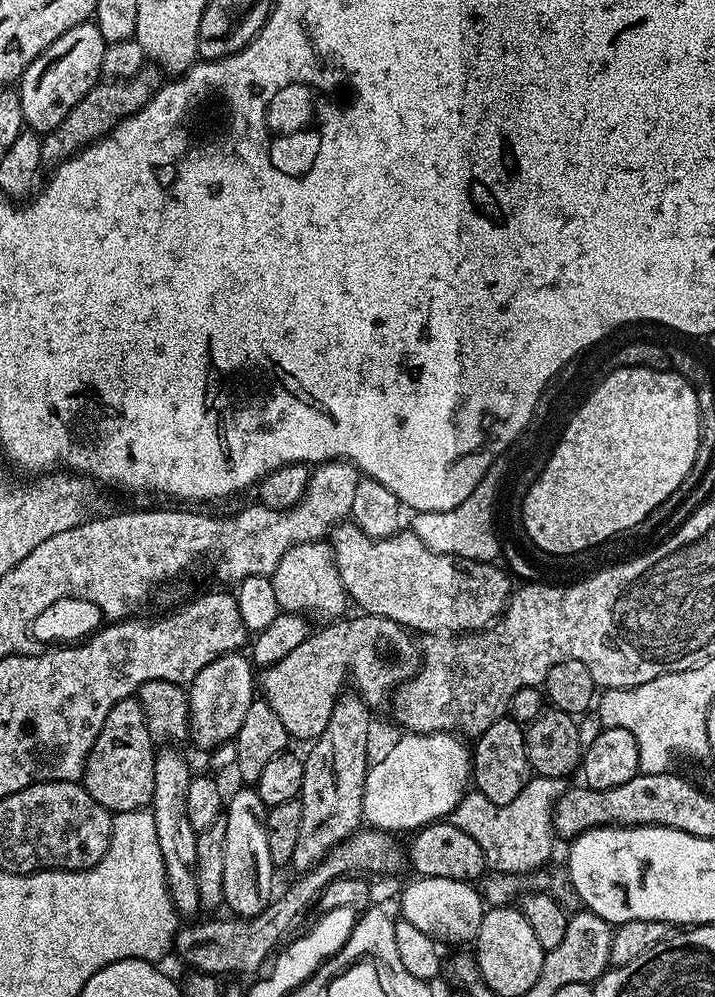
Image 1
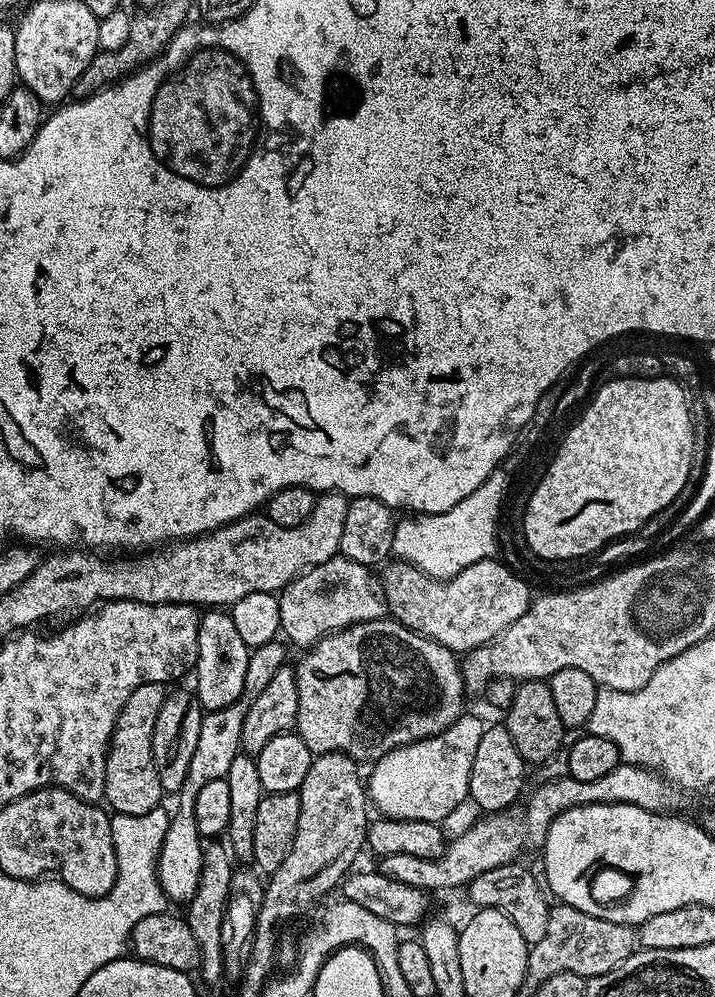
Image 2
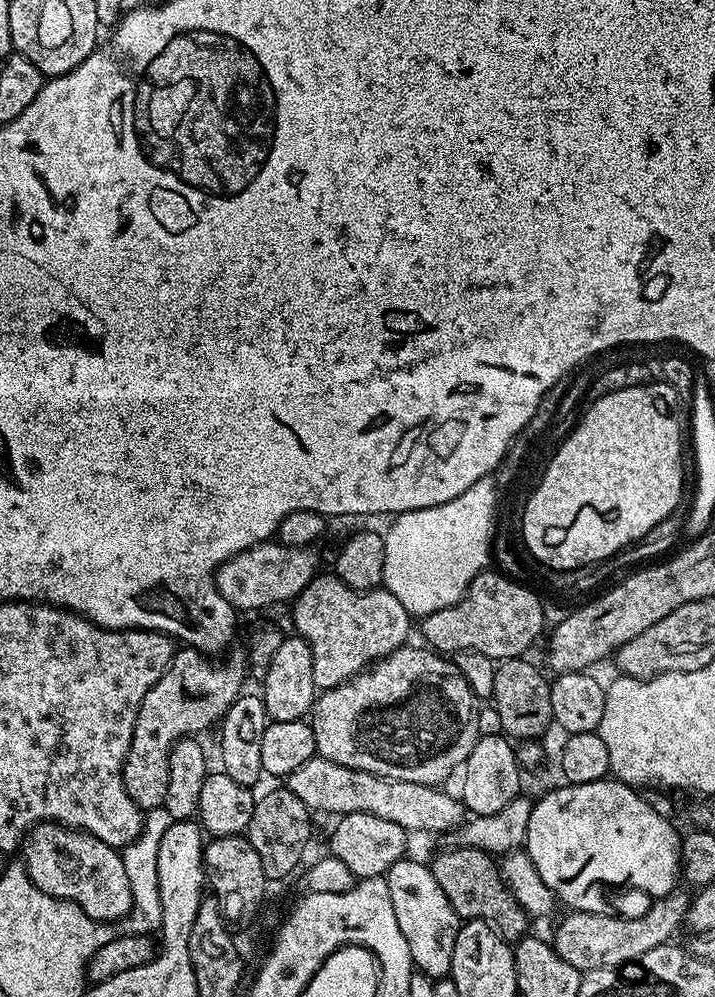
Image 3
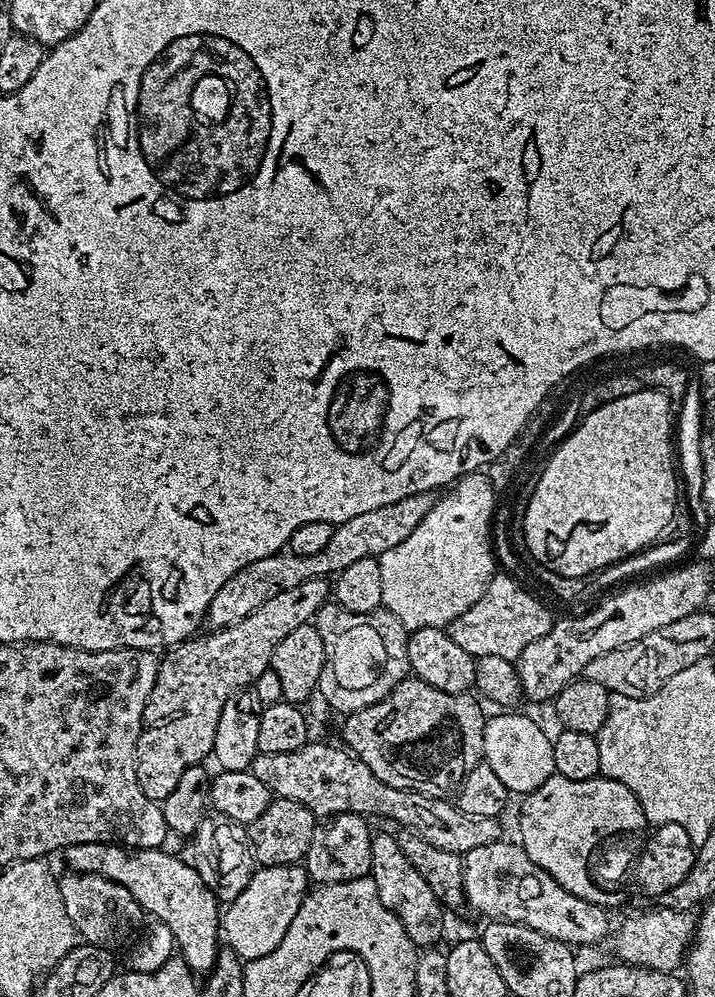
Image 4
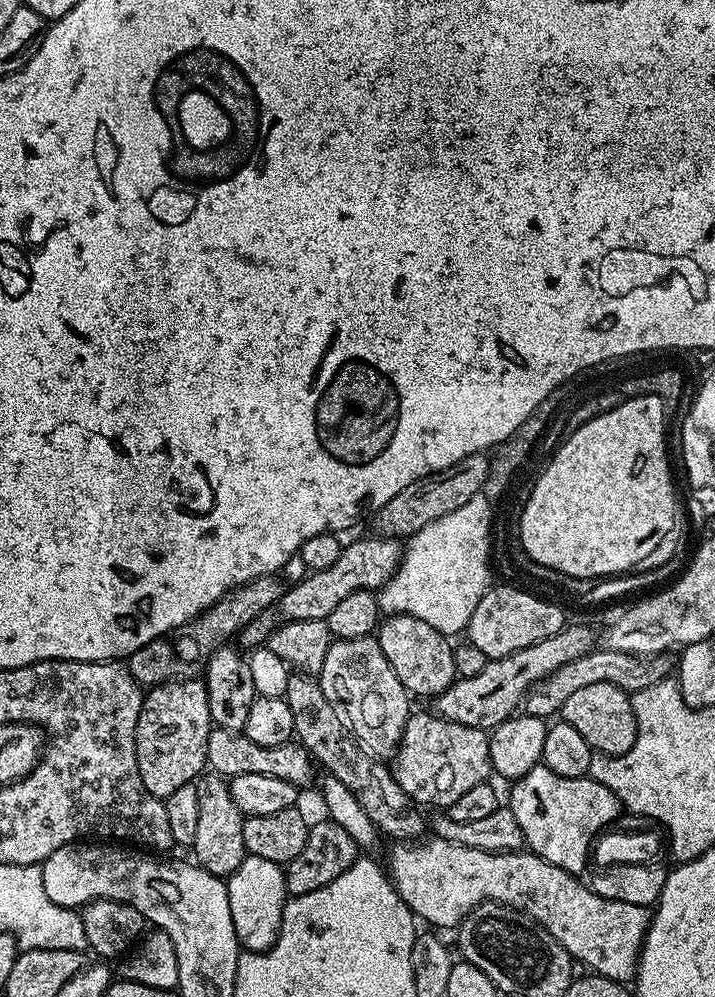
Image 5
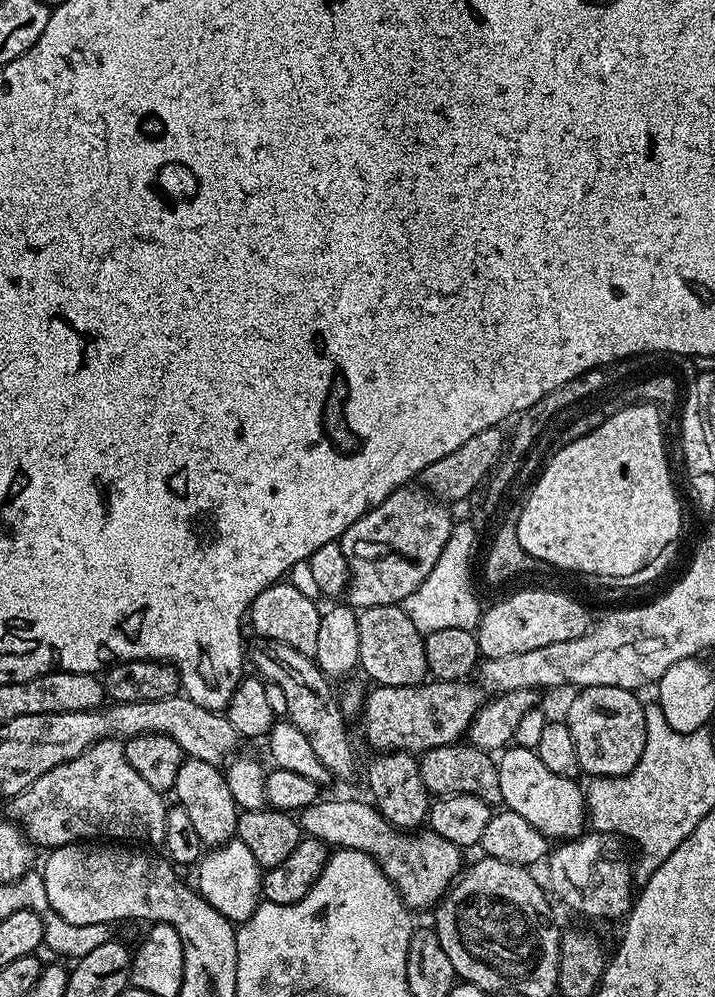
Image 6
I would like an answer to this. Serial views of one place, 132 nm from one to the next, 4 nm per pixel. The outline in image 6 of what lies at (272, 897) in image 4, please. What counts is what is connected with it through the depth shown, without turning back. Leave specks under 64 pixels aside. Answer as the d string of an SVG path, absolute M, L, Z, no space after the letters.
M231 839L221 847L213 847L201 857L198 870L197 891L234 924L244 923L260 903L263 891L263 869L256 863L241 840Z

